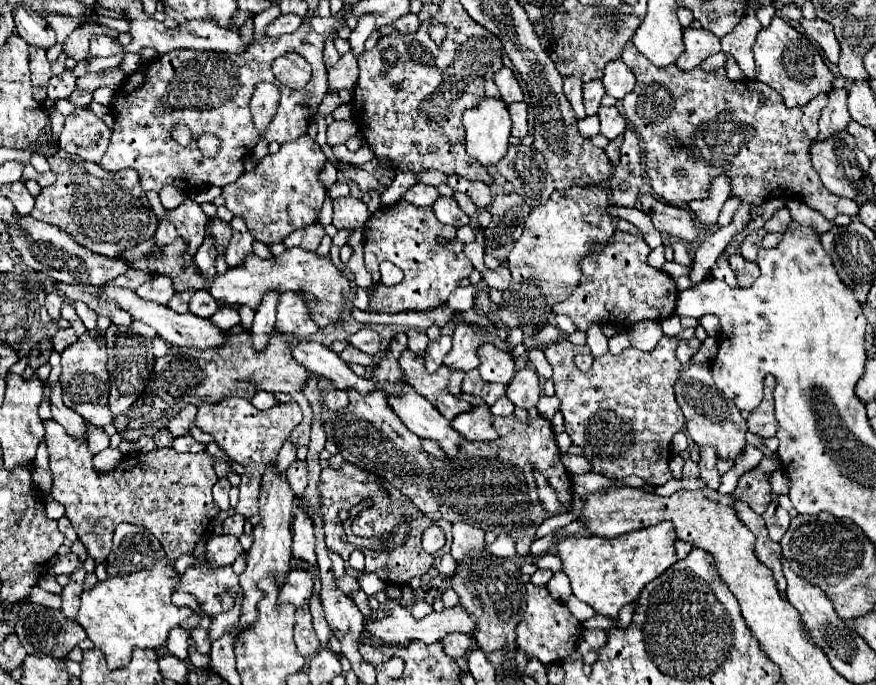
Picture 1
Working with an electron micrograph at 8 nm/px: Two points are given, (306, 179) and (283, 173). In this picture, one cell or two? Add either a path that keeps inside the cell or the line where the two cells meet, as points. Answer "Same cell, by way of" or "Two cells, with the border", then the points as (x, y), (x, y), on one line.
Same cell, by way of (293, 179)

